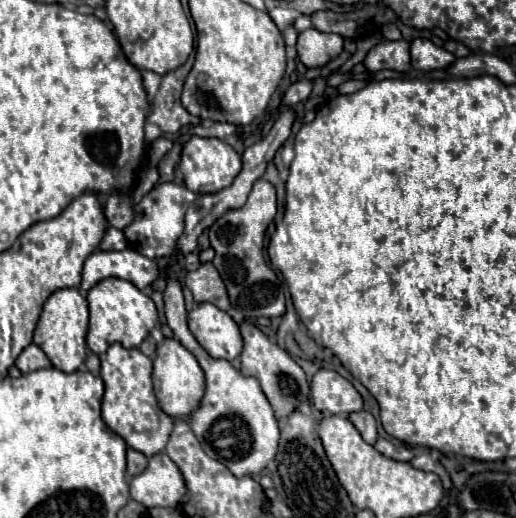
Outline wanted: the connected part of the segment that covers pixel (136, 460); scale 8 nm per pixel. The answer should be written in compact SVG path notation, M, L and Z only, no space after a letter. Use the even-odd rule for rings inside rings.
M128 448L128 476L136 476L136 474L144 472L146 464L148 464L148 458L142 452Z

